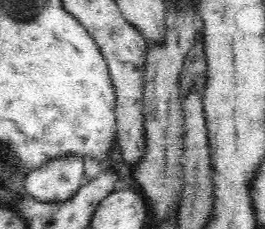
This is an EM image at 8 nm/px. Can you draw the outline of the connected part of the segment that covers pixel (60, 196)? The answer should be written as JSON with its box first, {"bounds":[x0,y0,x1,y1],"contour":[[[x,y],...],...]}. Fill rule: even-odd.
{"bounds":[24,158,85,203],"contour":[[[55,158],[26,175],[24,188],[31,198],[45,203],[65,203],[84,184],[85,159]]]}

